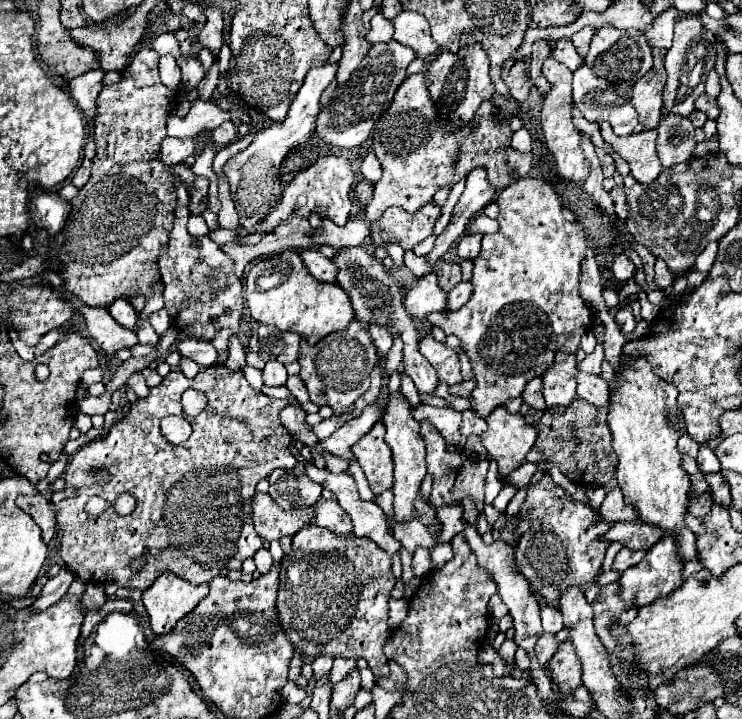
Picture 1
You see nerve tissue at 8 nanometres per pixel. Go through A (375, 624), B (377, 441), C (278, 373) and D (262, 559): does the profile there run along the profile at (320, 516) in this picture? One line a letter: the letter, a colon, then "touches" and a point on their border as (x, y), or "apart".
A: touches (329, 529)
B: apart
C: apart
D: apart

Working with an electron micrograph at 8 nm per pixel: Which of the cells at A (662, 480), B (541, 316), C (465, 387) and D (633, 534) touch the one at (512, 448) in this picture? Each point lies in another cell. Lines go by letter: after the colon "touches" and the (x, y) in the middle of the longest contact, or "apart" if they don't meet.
A: apart
B: touches (492, 410)
C: apart
D: apart

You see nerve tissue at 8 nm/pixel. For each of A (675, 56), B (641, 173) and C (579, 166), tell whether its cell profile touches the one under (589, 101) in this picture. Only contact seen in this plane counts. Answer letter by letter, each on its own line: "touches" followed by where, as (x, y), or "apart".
A: apart
B: touches (613, 129)
C: touches (572, 87)

